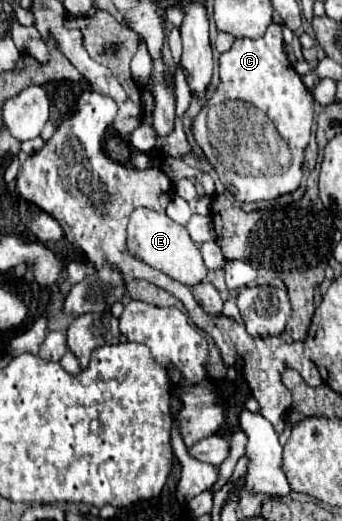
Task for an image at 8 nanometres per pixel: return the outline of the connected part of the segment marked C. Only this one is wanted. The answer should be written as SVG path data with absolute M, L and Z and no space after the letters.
M273 22L257 40L237 38L231 50L219 54L219 72L221 80L217 90L191 124L193 138L219 174L219 180L239 202L275 200L277 196L297 190L301 182L303 152L309 144L313 124L313 94L285 56L281 26Z

